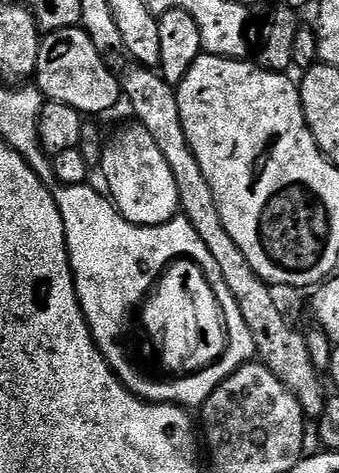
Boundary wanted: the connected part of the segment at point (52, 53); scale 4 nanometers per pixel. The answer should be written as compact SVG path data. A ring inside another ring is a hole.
M80 25L49 30L40 39L34 85L49 102L70 104L70 108L85 116L104 114L122 102L121 79L104 62L105 55L94 48Z

